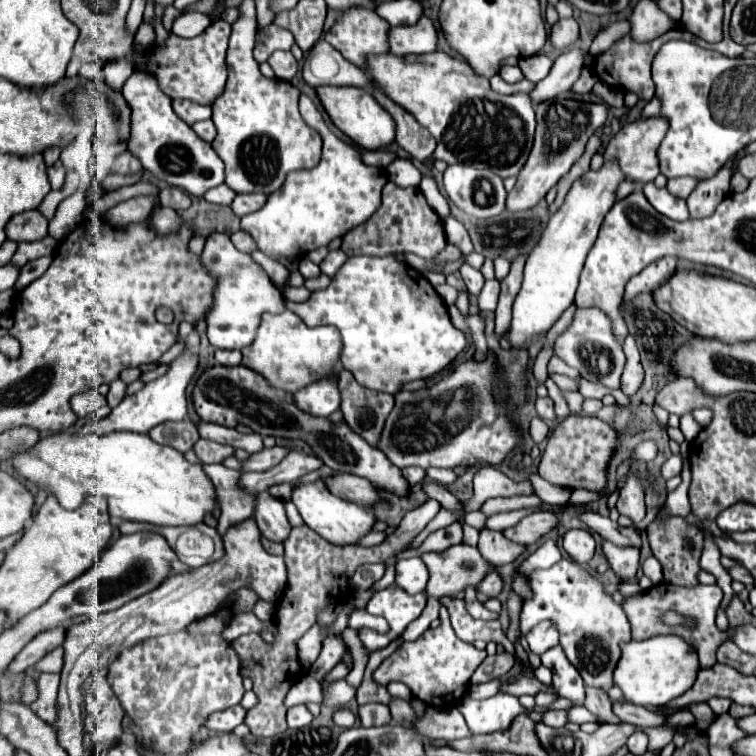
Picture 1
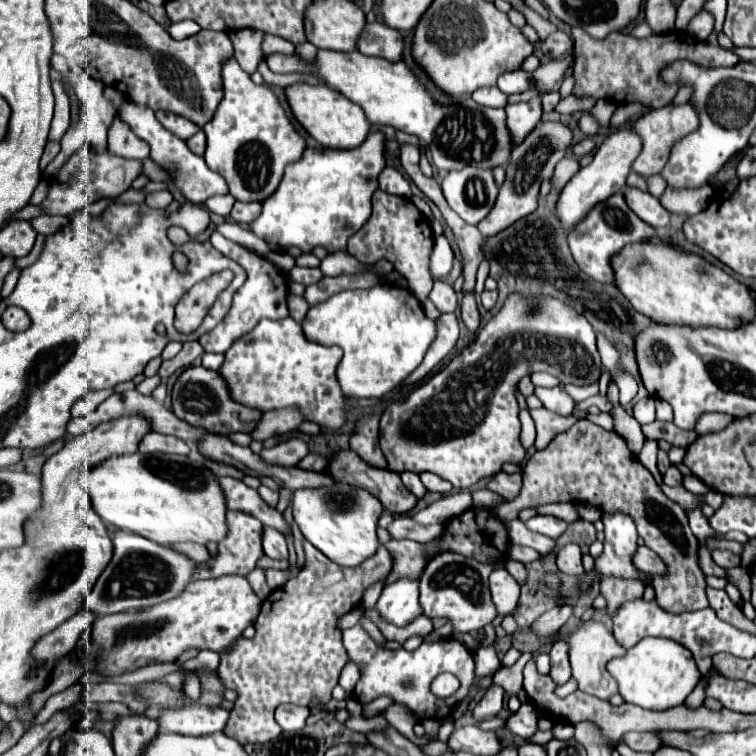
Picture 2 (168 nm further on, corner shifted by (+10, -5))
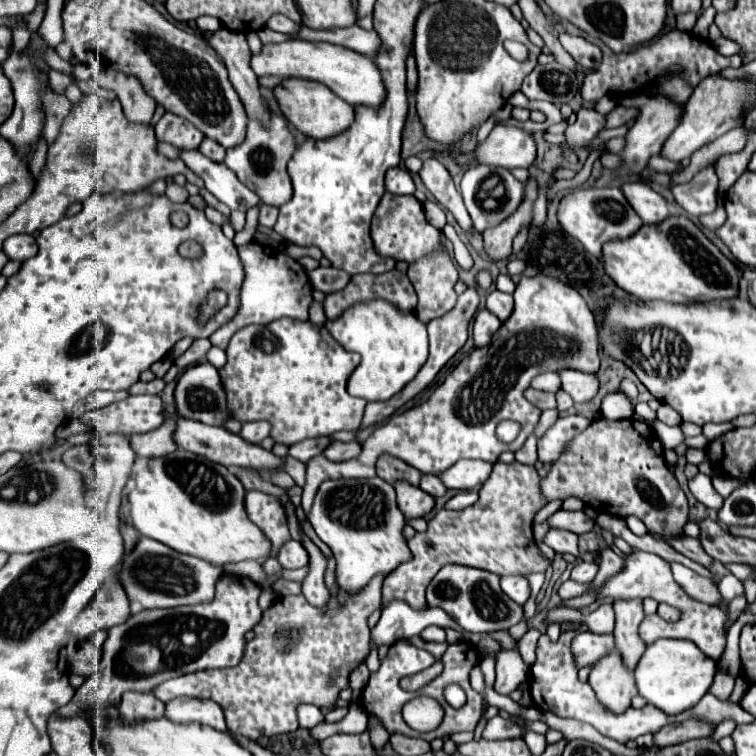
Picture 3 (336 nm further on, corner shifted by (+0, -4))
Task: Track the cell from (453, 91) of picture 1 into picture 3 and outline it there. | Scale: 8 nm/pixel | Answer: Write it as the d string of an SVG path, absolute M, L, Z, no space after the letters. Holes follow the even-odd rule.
M286 40L282 44L270 44L264 46L258 56L252 56L250 62L252 70L258 76L276 74L276 76L296 76L296 78L308 78L326 84L332 92L336 92L342 100L350 104L362 104L380 108L386 100L386 86L382 80L382 72L376 66L376 62L360 52L354 52L350 48L330 44L330 42L306 42L306 40Z

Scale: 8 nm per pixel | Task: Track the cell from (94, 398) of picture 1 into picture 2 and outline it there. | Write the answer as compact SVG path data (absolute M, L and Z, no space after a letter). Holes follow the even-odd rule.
M114 389L88 391L84 397L80 397L80 399L72 405L72 409L70 409L72 417L86 417L86 415L90 415L104 399L108 399L112 393L114 393Z

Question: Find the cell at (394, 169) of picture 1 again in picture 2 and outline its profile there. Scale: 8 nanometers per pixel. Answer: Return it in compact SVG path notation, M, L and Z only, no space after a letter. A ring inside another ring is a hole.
M386 167L386 169L380 173L378 181L380 181L380 189L386 191L386 193L400 195L400 197L410 197L410 195L412 195L412 193L410 193L410 185L408 185L408 181L404 179L404 175L400 175L400 173L398 173L396 169L392 169L392 167Z

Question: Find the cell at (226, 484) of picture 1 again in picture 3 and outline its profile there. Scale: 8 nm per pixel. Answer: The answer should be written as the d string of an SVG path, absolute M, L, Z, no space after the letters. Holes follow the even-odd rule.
M300 528L300 540L302 546L306 548L308 556L310 556L310 564L308 564L308 574L302 582L302 594L306 596L306 600L310 600L312 606L324 606L328 602L328 588L324 584L324 572L326 572L326 556L320 552L320 548L304 534L304 530Z

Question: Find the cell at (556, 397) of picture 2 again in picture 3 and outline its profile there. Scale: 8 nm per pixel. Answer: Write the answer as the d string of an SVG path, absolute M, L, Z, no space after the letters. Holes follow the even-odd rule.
M578 370L560 372L560 380L562 380L562 390L568 392L576 404L588 402L598 390L596 376L584 374L584 372L578 372Z

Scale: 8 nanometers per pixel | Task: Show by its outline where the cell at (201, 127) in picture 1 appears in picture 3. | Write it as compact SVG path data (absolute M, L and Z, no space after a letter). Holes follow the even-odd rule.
M204 138L202 144L198 146L198 150L200 150L204 156L208 156L210 160L214 160L214 162L222 162L222 158L224 158L224 154L226 154L226 150L224 150L218 142L214 142L214 140L210 140L210 138Z

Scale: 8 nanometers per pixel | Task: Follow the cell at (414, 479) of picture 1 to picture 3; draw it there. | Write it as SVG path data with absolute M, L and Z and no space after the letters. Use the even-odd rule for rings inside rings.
M424 474L422 476L422 480L420 480L420 488L424 490L424 492L428 492L430 496L444 496L444 492L446 492L446 486L438 480L438 476L430 476L430 474Z

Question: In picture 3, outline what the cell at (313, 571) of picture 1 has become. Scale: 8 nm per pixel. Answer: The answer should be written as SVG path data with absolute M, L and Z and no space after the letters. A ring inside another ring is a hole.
M374 576L366 588L356 594L348 594L338 588L336 596L330 596L328 604L322 608L310 606L306 596L280 596L268 610L264 610L262 620L256 624L256 638L246 644L244 658L234 668L216 668L216 670L198 670L190 674L182 674L178 678L166 680L150 690L162 702L170 702L178 696L194 696L194 698L212 698L224 710L228 732L238 738L258 740L262 736L278 736L284 732L296 730L296 706L302 702L314 704L318 708L334 708L338 694L350 688L350 672L360 666L364 658L368 658L368 616L382 608L382 582L384 576Z

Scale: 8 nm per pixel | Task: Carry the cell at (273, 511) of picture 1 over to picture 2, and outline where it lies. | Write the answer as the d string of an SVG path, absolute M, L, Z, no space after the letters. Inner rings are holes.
M264 527L264 553L270 559L288 559L286 539L272 527Z

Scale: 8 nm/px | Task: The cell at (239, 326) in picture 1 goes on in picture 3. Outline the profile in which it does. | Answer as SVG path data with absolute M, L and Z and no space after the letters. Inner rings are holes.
M248 242L244 246L238 246L238 254L246 270L246 278L240 292L240 310L228 324L218 328L210 336L210 342L222 350L228 348L230 338L244 326L270 324L272 320L284 316L294 320L308 320L308 306L312 302L312 286L308 282L306 270L294 258L288 258L284 252L264 246L260 242Z

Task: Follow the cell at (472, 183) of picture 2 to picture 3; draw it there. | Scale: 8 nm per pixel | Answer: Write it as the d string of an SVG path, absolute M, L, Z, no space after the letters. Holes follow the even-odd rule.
M472 164L460 182L460 190L462 190L462 198L466 204L466 210L474 222L474 228L478 232L484 232L490 226L496 226L498 222L506 220L510 216L510 212L514 212L522 200L522 182L518 182L506 168L498 168L498 166L490 166L490 164Z

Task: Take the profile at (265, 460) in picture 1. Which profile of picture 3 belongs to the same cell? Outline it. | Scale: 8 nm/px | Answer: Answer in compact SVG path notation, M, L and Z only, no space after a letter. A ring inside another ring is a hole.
M308 438L298 444L292 444L288 454L300 462L308 462L310 458L322 454L322 450L330 444L330 438Z

